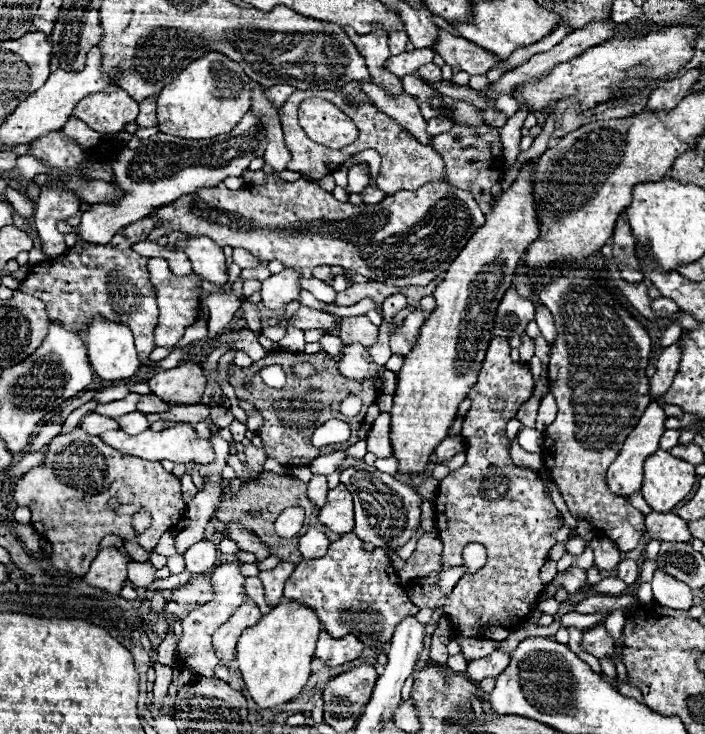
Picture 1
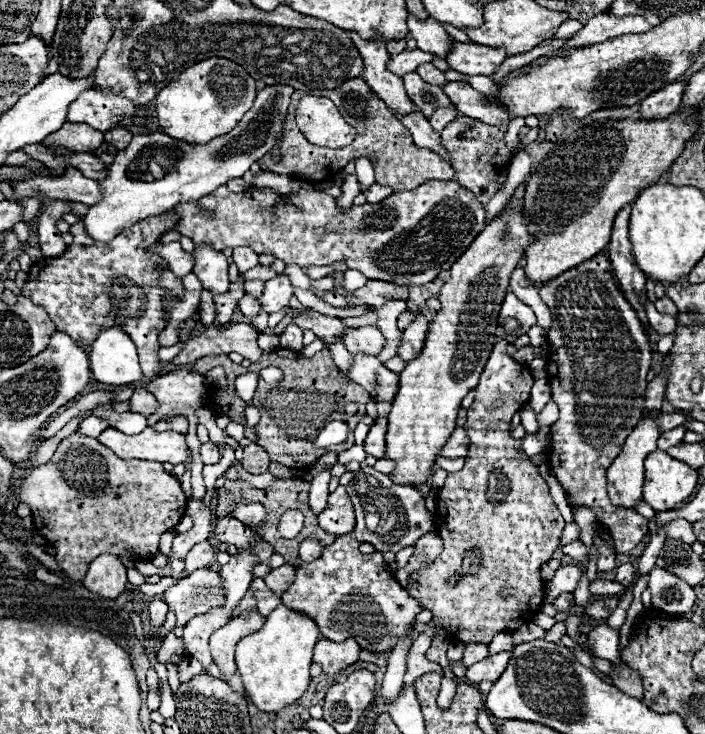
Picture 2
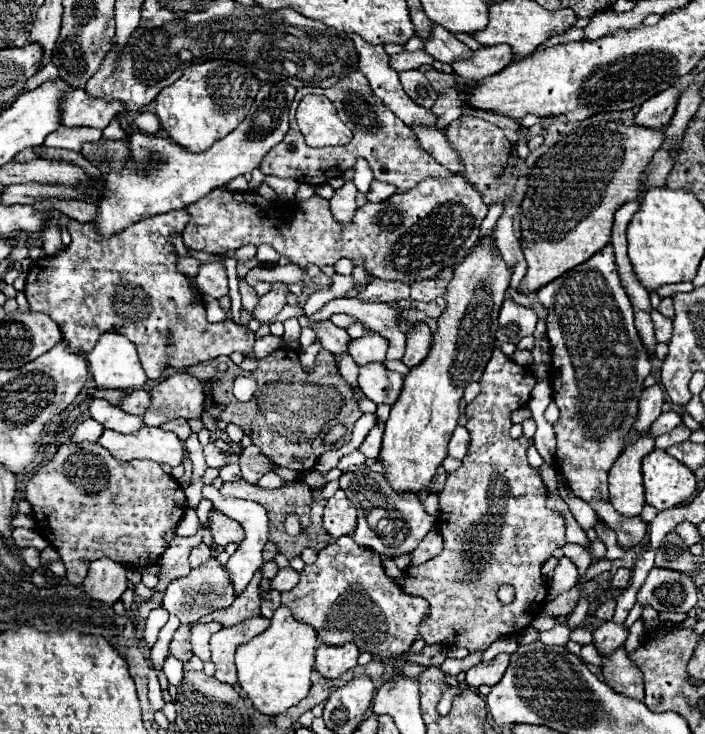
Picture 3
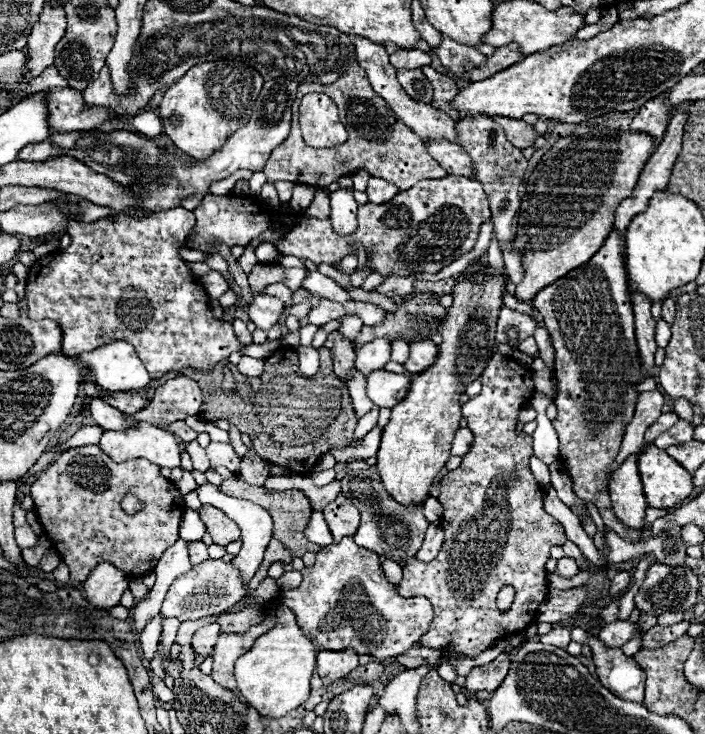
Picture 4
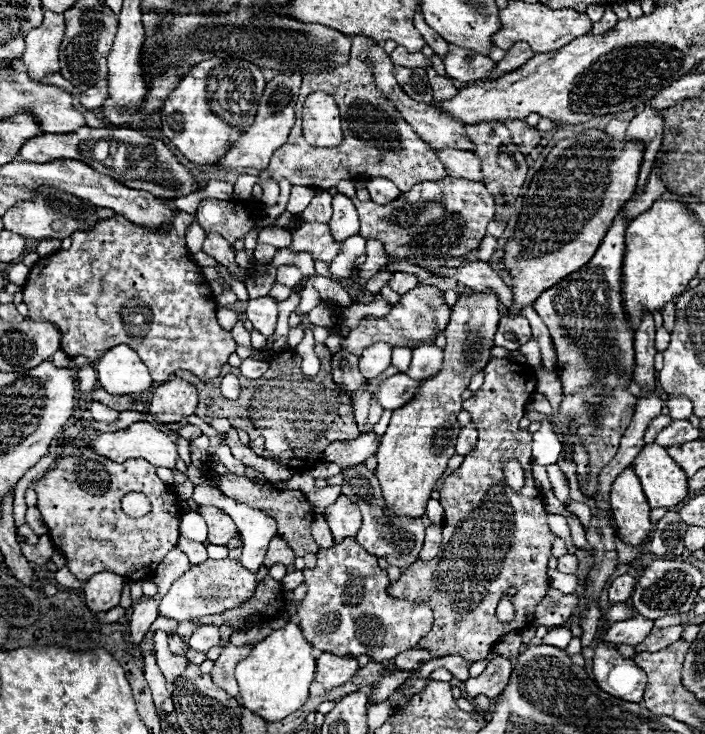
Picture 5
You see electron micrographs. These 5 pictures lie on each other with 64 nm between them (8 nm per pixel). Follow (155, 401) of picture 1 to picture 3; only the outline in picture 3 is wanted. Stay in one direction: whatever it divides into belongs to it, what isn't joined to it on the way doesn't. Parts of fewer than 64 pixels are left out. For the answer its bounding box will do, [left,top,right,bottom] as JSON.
[118,390,150,414]

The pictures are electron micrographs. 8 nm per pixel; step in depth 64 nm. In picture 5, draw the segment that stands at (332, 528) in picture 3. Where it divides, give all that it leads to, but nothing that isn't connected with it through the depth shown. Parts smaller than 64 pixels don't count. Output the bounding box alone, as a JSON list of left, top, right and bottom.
[324,496,362,542]

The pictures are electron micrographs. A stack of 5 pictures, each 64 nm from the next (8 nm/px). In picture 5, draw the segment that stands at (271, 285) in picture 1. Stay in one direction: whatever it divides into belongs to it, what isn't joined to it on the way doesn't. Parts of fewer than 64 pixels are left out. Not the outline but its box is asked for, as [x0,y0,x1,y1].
[246,296,278,336]

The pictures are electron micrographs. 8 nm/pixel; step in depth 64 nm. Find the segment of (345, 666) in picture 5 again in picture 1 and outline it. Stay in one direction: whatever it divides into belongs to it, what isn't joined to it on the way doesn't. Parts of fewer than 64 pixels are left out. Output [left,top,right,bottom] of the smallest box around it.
[314,632,364,666]

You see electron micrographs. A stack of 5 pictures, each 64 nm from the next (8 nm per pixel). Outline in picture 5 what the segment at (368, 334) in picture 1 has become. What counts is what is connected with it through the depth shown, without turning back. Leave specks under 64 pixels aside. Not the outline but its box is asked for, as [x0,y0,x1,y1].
[360,342,392,380]

